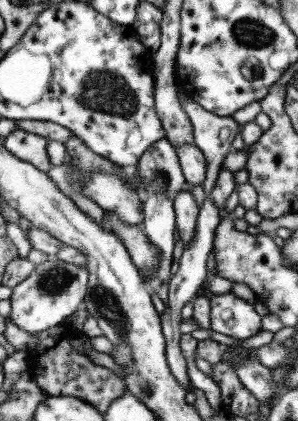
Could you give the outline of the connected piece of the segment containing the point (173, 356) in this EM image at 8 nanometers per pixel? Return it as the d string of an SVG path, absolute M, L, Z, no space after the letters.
M183 91L177 93L177 99L179 99L179 105L181 105L183 113L187 115L187 119L189 119L189 123L191 123L191 127L193 127L193 145L205 155L205 161L207 161L205 179L203 179L203 185L201 185L201 187L203 187L203 195L205 195L207 199L205 199L203 205L199 207L199 217L197 217L197 225L195 225L195 237L193 237L193 241L191 241L189 245L185 245L185 251L183 251L179 263L177 263L179 269L177 269L177 273L175 273L175 275L171 277L171 281L169 281L169 301L167 301L167 307L165 307L163 315L161 315L161 333L163 333L163 339L165 339L165 357L167 357L167 365L169 365L171 373L173 373L173 377L175 377L175 381L177 381L179 385L183 385L185 391L191 391L191 389L189 389L189 375L187 375L187 359L185 359L185 357L181 355L181 351L179 351L179 339L181 339L179 325L183 323L179 311L181 311L181 307L183 307L187 301L191 301L191 299L197 297L195 291L199 289L201 283L205 283L205 281L209 279L209 273L207 273L207 269L205 269L205 267L207 267L207 257L209 257L209 253L213 251L213 233L215 233L215 227L217 227L219 221L221 221L221 217L219 217L219 207L213 207L213 205L211 205L209 193L211 193L211 189L213 189L213 185L215 185L215 181L217 181L217 175L219 175L219 171L221 171L223 157L225 157L229 151L233 151L233 149L231 149L231 141L237 137L239 125L237 125L231 117L217 117L217 115L213 115L213 113L207 113L201 105L193 103L191 99L187 99Z

